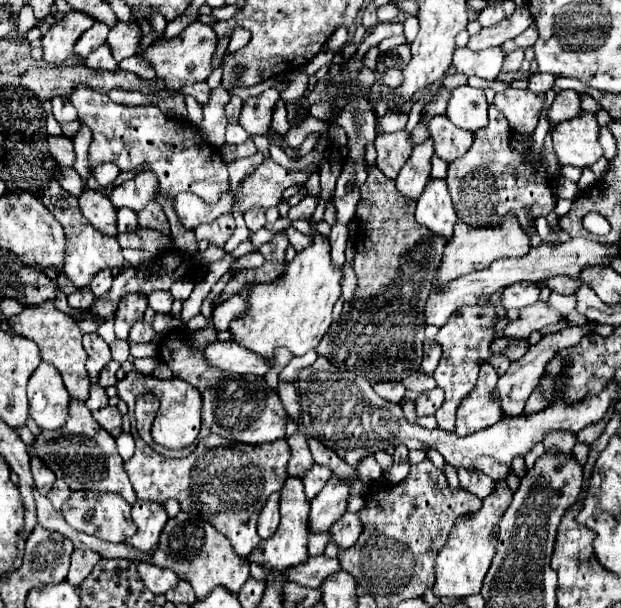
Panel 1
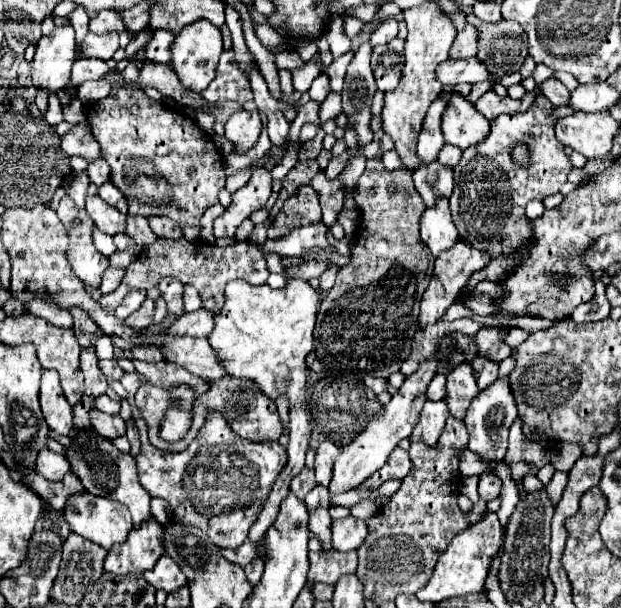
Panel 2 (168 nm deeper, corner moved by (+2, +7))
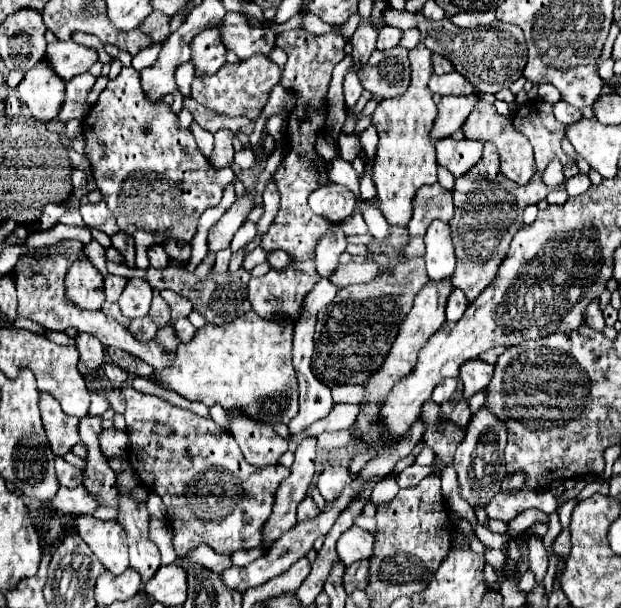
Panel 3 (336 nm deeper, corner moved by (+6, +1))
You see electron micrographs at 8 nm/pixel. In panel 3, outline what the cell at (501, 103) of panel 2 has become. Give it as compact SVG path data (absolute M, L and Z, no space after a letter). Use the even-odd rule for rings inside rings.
M480 101L478 107L472 111L472 115L468 117L468 121L462 127L464 139L472 139L472 141L490 141L498 147L500 153L500 168L504 177L508 177L510 181L518 183L518 185L526 185L530 181L530 177L536 171L533 149L529 140L514 131L512 127L512 119L510 117L502 117L496 113L496 108L492 104L487 104L485 101Z

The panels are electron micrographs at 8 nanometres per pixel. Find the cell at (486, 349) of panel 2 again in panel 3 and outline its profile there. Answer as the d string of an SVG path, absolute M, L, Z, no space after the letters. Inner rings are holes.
M480 359L466 361L460 369L460 379L464 383L464 391L462 391L464 397L472 397L478 391L482 391L490 383L492 373L494 373L494 365L490 363L484 363Z

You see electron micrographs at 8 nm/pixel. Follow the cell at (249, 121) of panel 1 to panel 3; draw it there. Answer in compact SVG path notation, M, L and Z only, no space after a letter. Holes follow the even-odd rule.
M222 129L214 135L214 151L212 151L209 161L216 169L230 167L230 163L234 159L232 139L234 139L234 133L226 131L226 129Z

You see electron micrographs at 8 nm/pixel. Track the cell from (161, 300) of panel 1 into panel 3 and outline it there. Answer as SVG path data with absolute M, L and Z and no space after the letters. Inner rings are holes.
M160 291L160 295L162 295L162 299L164 299L164 301L170 305L170 309L172 309L172 321L190 315L192 303L190 303L186 297L176 295L176 293L172 293L172 291Z

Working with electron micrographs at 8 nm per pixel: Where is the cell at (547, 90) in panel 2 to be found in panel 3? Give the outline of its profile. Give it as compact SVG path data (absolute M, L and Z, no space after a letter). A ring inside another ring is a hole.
M560 99L556 105L554 105L554 115L560 123L564 125L570 125L570 123L578 123L578 119L582 119L582 109L578 107L572 107L570 103L566 103L564 99Z

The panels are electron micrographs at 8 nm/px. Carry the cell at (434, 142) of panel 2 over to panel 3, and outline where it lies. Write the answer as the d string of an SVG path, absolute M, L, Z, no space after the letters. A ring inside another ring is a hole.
M476 91L464 97L442 97L438 103L438 119L434 123L432 135L442 139L458 131L468 119L468 115L472 113L472 109L478 105L478 101L480 101L480 93Z

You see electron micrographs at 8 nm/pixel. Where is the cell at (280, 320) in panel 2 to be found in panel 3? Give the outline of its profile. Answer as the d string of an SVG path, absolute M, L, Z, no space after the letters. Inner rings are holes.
M254 311L236 317L226 325L206 325L196 331L190 343L180 343L174 363L154 371L154 379L176 391L188 401L200 401L206 407L214 403L226 411L242 411L260 423L290 423L298 413L298 381L292 367L294 325L282 321L264 321Z

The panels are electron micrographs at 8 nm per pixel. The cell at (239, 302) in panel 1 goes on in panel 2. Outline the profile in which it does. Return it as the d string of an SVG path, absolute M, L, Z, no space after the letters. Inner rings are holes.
M198 309L194 313L184 313L170 327L172 335L190 335L190 337L208 337L214 329L214 315L208 309Z

